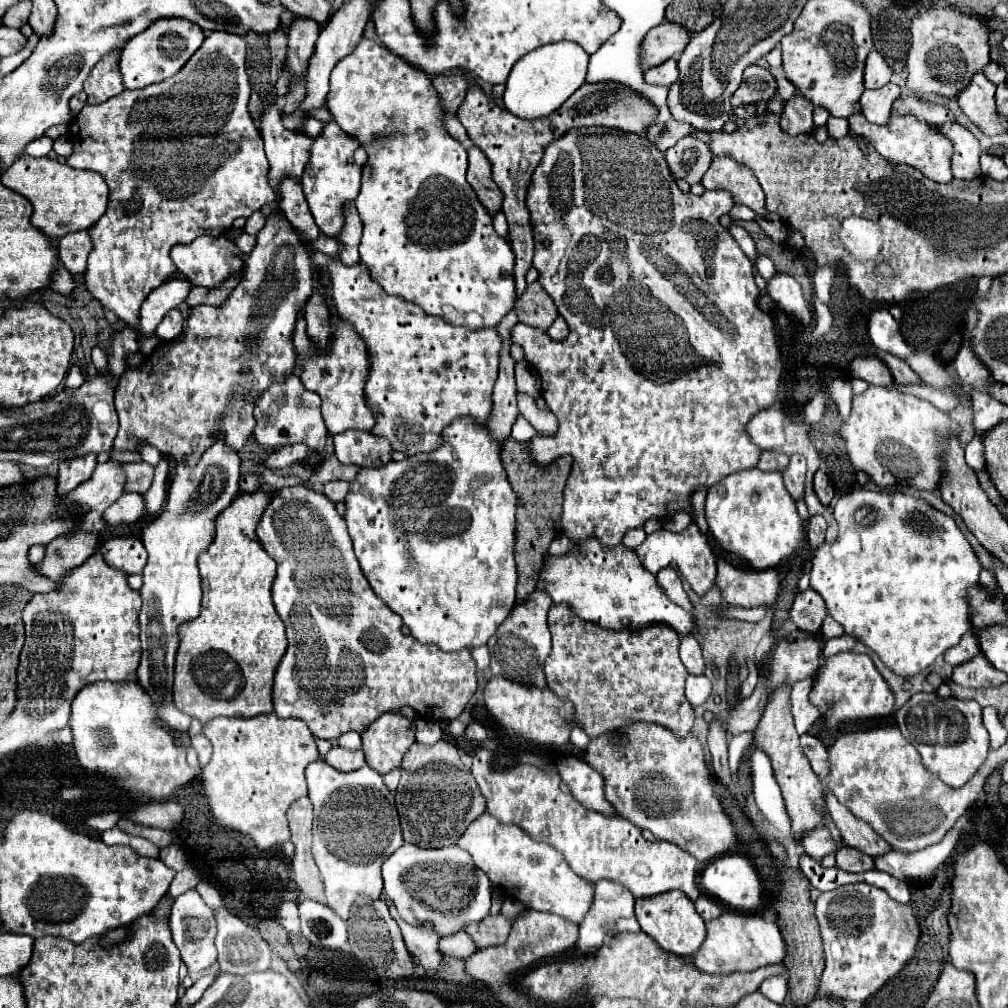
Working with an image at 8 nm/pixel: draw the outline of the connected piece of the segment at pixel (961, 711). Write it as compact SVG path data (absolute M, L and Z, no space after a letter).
M919 692L895 712L895 722L903 736L917 748L927 770L937 774L945 784L959 788L973 778L975 770L987 760L989 734L981 722L981 706L975 700L941 700L935 692Z

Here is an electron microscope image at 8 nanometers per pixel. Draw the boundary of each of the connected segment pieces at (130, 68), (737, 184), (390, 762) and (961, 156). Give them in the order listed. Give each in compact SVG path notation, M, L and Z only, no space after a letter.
M163 18L151 24L147 30L143 30L143 34L131 38L121 52L119 72L125 90L141 90L149 84L175 76L185 66L185 62L199 50L203 40L203 30L183 18Z
M715 156L711 168L705 172L701 184L705 190L727 190L733 194L735 204L745 204L757 212L759 218L767 216L765 194L751 170L735 158Z
M387 712L361 734L367 764L379 774L401 766L403 754L415 742L415 724L401 714Z
M943 124L943 134L953 142L953 176L959 180L975 180L981 176L979 168L979 140L961 124Z

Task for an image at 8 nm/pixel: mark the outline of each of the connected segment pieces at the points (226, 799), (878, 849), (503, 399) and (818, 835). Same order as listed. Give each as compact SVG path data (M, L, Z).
M275 712L259 714L253 718L215 718L205 724L203 734L213 744L213 756L203 766L203 788L209 800L211 812L219 826L239 830L249 834L259 850L269 850L275 844L283 844L289 840L289 826L287 826L287 808L291 802L307 796L305 784L305 768L309 762L319 760L319 752L315 746L315 738L303 720L295 718L277 718Z
M825 788L825 810L841 830L847 846L857 848L873 858L883 856L891 850L891 846L887 846L887 842L883 842L883 838L879 838L879 834L875 834L871 826L867 826L867 822L855 818L855 814L851 814L847 806L843 806L835 796L831 796L827 788Z
M515 310L507 314L507 318L503 318L503 322L497 326L501 338L503 338L503 350L501 350L501 364L499 364L499 378L495 382L495 390L493 390L493 410L491 410L491 418L487 420L485 428L489 430L491 438L495 442L505 442L511 436L511 426L515 422L515 418L519 416L519 408L517 408L517 390L515 390L515 376L513 376L513 366L515 362L509 356L509 348L511 348L511 340L509 334L513 330L513 326L517 324L517 314Z
M823 826L815 828L815 830L807 830L807 834L801 836L799 844L803 846L805 854L811 856L811 858L815 858L815 860L821 860L825 854L837 850L835 842L833 842L833 838L829 834L829 830L823 828Z

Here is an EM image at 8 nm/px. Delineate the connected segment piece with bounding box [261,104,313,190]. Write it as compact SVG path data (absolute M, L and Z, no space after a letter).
M275 104L265 106L261 114L261 136L265 140L265 154L271 164L271 186L277 190L277 184L285 174L301 178L303 168L311 156L313 140L305 134L287 130L281 122L281 112Z

